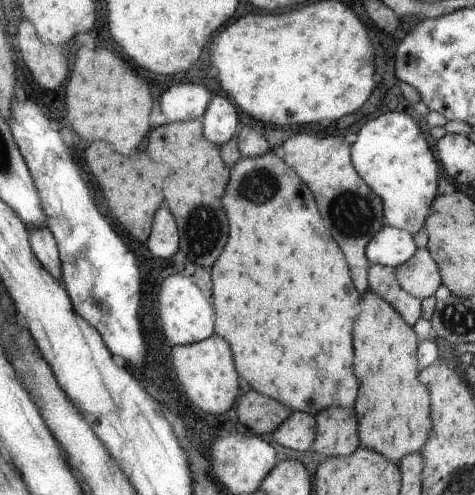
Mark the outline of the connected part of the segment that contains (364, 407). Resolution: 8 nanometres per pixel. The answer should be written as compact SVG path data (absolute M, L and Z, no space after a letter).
M372 289L366 291L360 306L360 322L356 322L356 354L360 354L360 374L364 374L364 390L360 390L360 402L356 402L356 410L360 410L360 438L364 438L364 446L380 450L380 454L388 454L392 462L398 463L424 446L432 428L430 392L418 382L418 338L403 315Z

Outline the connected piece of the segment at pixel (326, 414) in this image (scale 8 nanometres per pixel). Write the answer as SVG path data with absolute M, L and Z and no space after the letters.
M328 408L315 414L317 436L312 450L322 458L348 456L360 446L354 408Z

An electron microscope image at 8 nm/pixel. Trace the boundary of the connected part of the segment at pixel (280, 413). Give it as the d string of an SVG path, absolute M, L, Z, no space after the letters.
M248 387L238 405L240 424L254 434L274 433L293 412L291 407Z

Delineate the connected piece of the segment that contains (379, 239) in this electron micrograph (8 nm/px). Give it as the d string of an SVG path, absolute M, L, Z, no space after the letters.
M386 224L368 242L365 255L372 265L396 268L410 260L418 248L411 232Z

